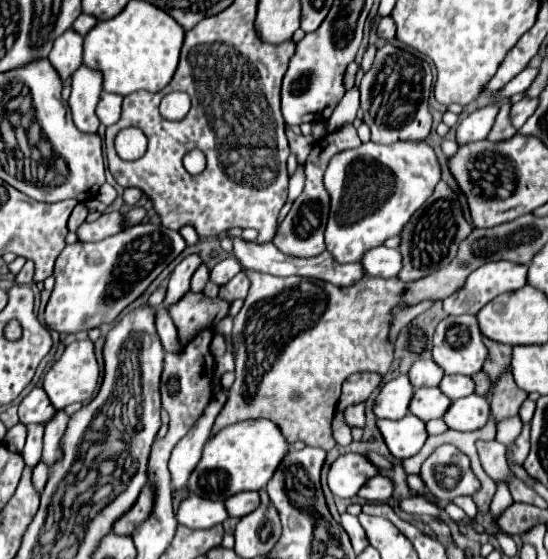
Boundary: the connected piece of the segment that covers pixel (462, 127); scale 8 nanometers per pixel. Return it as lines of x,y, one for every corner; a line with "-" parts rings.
488,104
484,108
478,108
474,110
468,118
464,118
458,128
456,128
456,142
458,146
462,144
468,144
468,142
480,142
488,136
492,124
494,124
494,118
498,114
498,108
496,104

